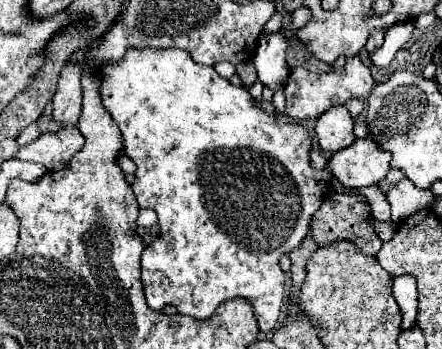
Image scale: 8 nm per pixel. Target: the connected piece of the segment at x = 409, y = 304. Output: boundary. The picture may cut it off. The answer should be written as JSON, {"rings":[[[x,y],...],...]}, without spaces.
{"rings":[[[405,274],[395,278],[393,296],[403,312],[403,330],[407,330],[409,326],[415,324],[415,314],[417,314],[417,286],[413,276]]]}

